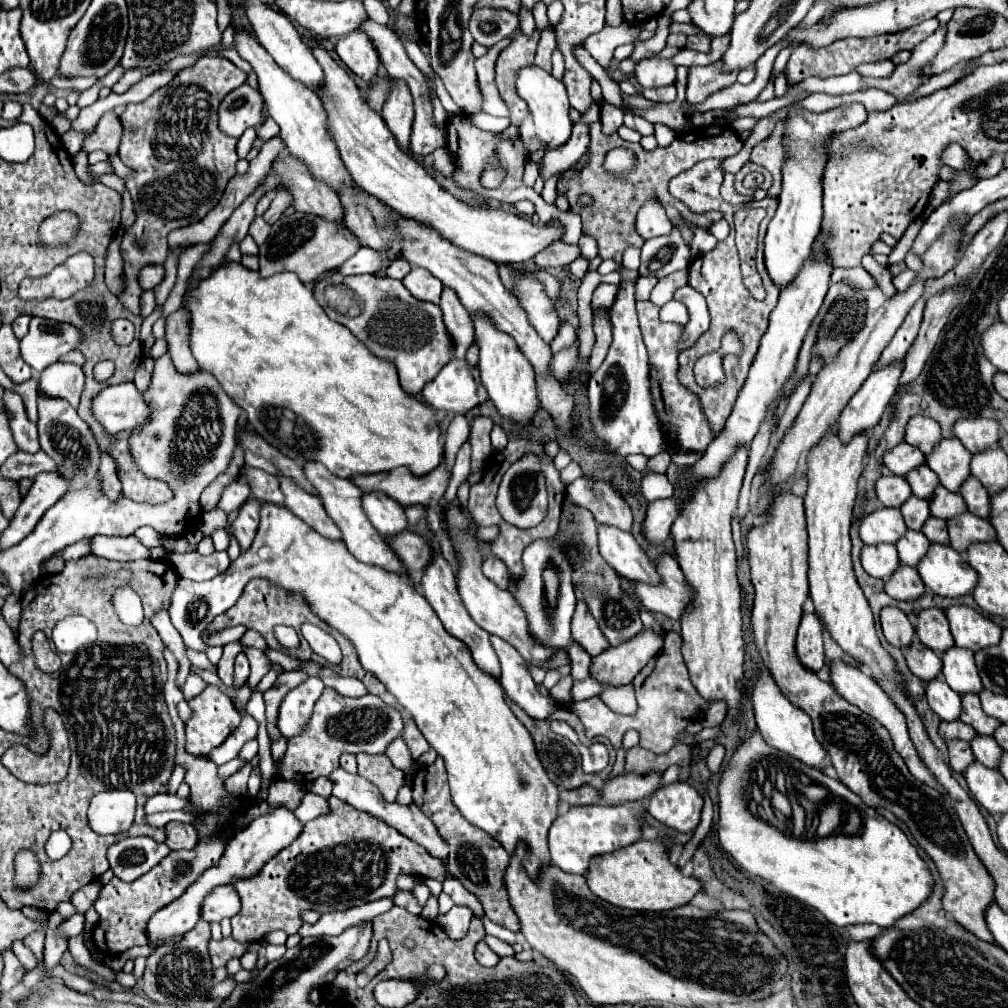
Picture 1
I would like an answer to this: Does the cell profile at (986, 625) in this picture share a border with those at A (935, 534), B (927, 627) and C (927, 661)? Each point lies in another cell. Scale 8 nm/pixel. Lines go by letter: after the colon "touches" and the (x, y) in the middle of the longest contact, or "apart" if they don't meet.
A: apart
B: touches (950, 627)
C: apart

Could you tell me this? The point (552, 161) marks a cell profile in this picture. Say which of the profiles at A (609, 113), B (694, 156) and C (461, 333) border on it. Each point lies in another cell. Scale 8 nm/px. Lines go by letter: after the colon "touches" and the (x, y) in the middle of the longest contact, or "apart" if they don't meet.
A: touches (600, 112)
B: touches (589, 134)
C: apart

